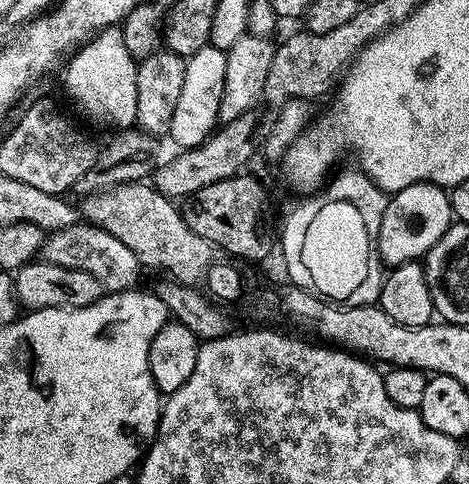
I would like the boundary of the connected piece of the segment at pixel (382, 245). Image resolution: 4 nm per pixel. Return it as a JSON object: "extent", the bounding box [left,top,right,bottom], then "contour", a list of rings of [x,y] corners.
{"extent":[375,182,452,268],"contour":[[[417,182],[386,201],[383,219],[375,232],[375,249],[382,263],[391,268],[422,259],[452,223],[448,191],[431,182]]]}

